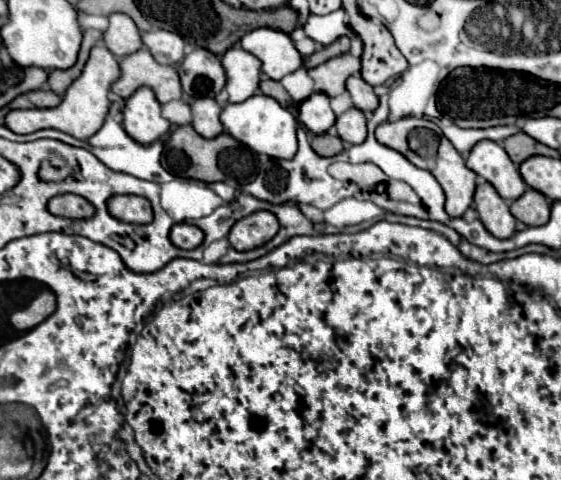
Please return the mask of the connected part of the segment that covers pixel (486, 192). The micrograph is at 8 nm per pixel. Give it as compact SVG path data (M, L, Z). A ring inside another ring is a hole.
M483 182L477 186L475 210L479 212L481 222L493 236L507 238L507 236L515 234L517 220L509 212L509 204L497 194L497 190L489 182Z

